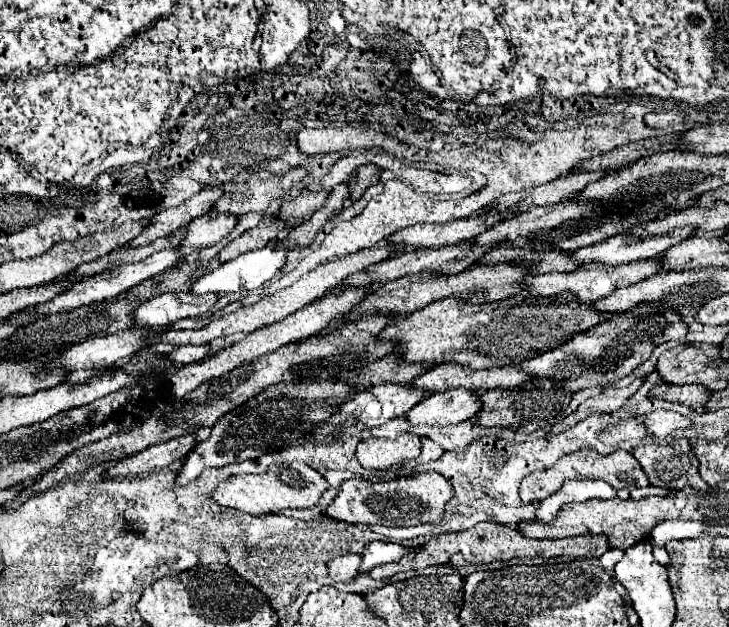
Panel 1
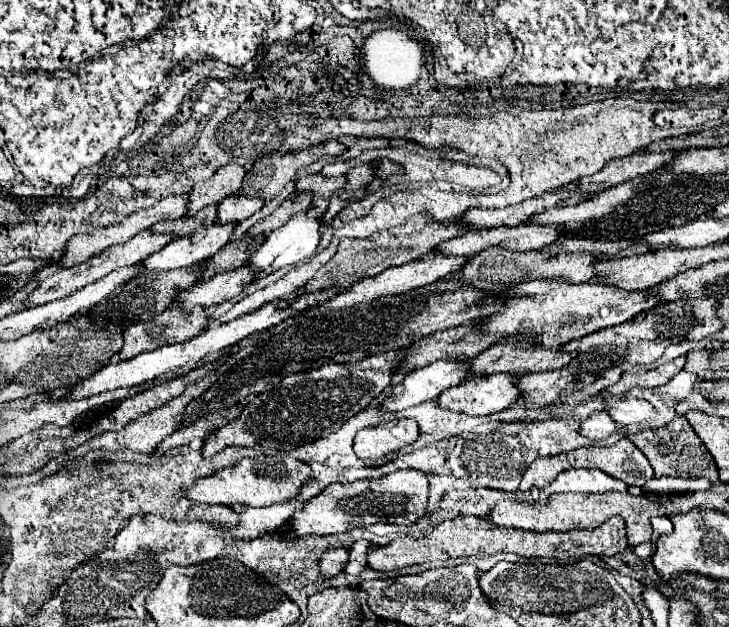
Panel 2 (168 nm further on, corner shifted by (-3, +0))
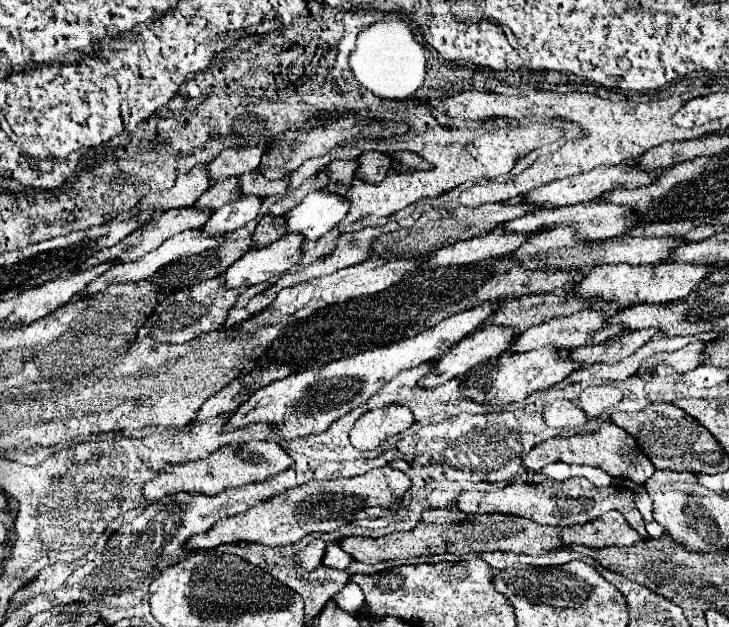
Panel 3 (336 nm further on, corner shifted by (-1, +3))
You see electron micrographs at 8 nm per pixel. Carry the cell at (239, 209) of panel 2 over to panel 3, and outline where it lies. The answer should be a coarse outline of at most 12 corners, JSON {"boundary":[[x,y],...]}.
{"boundary":[[261,173],[241,175],[243,195],[283,195],[289,177],[269,181]]}

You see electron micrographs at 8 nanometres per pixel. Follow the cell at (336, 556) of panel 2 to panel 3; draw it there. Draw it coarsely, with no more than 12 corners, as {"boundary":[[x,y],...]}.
{"boundary":[[313,539],[301,551],[295,561],[307,571],[321,565],[325,541]]}

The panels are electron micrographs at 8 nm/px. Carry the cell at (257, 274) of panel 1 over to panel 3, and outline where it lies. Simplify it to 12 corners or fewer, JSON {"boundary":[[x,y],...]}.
{"boundary":[[313,191],[291,209],[287,231],[317,241],[347,215],[337,193]]}

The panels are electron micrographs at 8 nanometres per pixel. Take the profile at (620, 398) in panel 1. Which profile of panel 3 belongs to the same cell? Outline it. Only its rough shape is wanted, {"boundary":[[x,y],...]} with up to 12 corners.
{"boundary":[[705,343],[667,353],[663,363],[691,371],[707,361]]}

